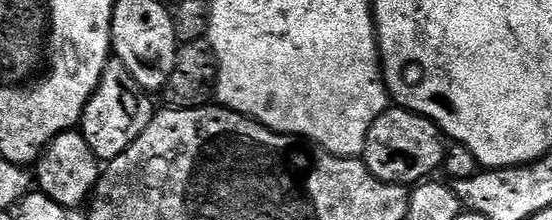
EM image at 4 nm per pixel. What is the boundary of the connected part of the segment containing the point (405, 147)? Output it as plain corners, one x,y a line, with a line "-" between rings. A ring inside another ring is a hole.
390,107
379,115
379,119
375,119
375,123
371,123
363,160
375,179
413,187
436,174
433,172
445,161
445,144
447,141
441,128
430,117
400,107

